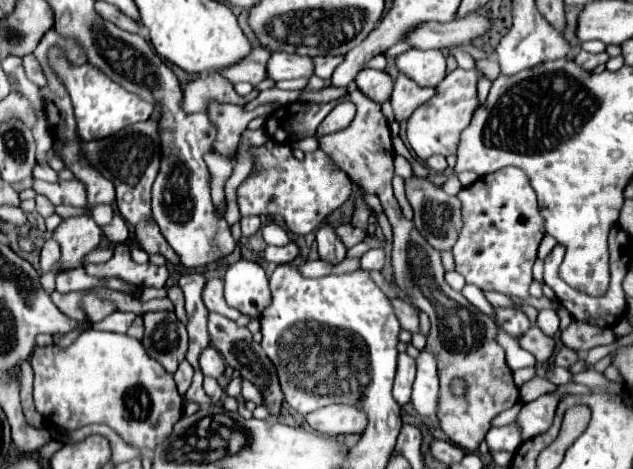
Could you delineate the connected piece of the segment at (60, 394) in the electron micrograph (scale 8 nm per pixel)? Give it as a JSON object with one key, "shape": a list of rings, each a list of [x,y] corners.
{"shape":[[[88,329],[68,347],[36,347],[32,369],[36,411],[64,431],[104,423],[128,445],[154,451],[182,417],[184,399],[174,387],[172,375],[146,355],[138,339],[128,335]]]}

